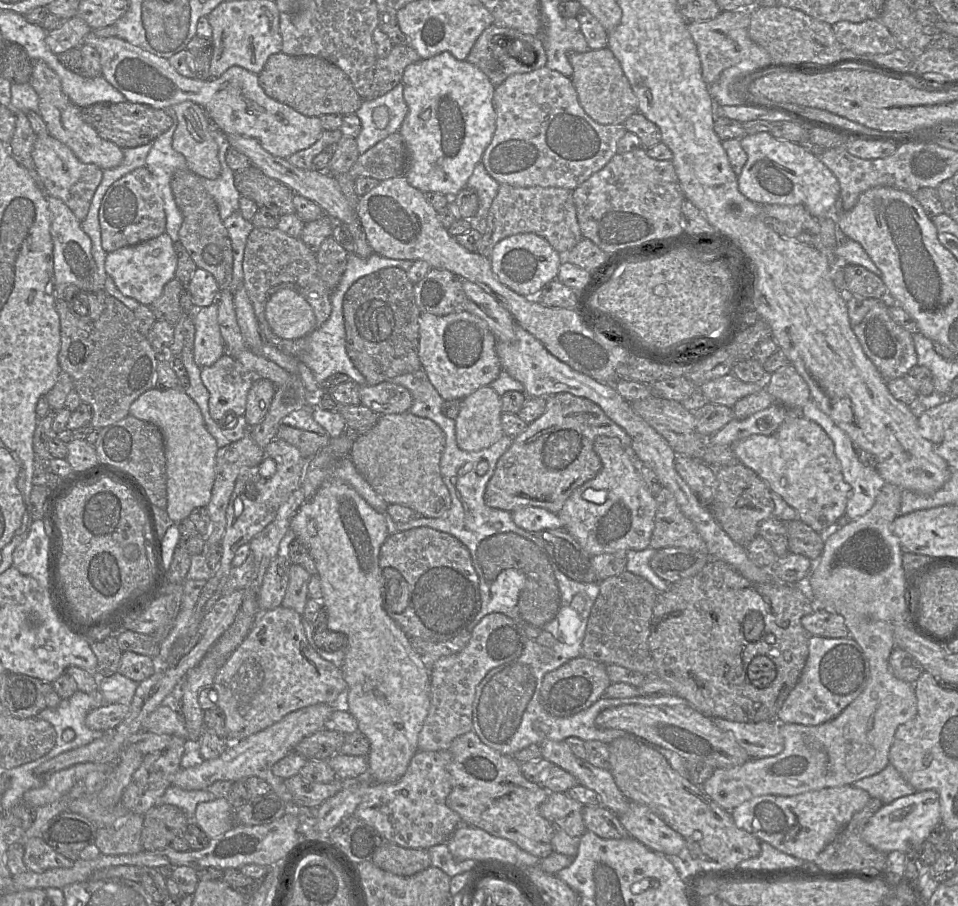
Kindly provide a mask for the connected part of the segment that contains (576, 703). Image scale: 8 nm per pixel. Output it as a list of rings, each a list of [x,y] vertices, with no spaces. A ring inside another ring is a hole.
[[[581,655],[544,676],[539,699],[542,707],[550,715],[554,717],[569,717],[595,703],[603,696],[610,684],[612,683],[606,672],[606,664]]]

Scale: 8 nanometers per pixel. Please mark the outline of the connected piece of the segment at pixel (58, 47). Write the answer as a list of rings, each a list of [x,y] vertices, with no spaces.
[[[78,15],[64,20],[62,25],[47,32],[45,42],[48,48],[56,55],[71,48],[80,47],[83,38],[92,31],[92,28]]]

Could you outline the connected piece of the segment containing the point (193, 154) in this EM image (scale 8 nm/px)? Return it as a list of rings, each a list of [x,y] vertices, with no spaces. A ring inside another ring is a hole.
[[[184,101],[172,106],[178,126],[172,137],[172,147],[186,159],[188,169],[200,177],[217,179],[221,174],[219,147],[214,138],[214,126],[206,110],[195,102]]]

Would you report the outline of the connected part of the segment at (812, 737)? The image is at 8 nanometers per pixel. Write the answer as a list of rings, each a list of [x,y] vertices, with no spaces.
[[[886,483],[866,514],[847,525],[834,527],[826,535],[823,553],[805,581],[816,607],[842,615],[849,631],[848,637],[853,638],[862,648],[870,668],[866,688],[837,717],[828,722],[820,725],[779,723],[779,731],[784,740],[784,749],[780,754],[750,758],[743,765],[730,769],[715,769],[713,775],[703,784],[703,789],[725,810],[732,811],[743,802],[758,796],[795,796],[824,788],[852,785],[862,778],[875,775],[889,764],[889,752],[897,728],[916,716],[917,696],[914,684],[897,679],[889,666],[889,657],[895,648],[893,626],[896,622],[905,620],[906,573],[902,565],[904,552],[892,531],[892,523],[899,516],[902,493],[901,487]]]

